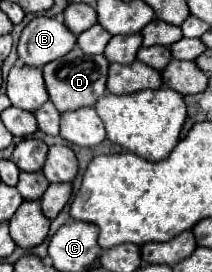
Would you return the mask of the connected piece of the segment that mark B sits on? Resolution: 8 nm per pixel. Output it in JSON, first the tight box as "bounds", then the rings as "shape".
{"bounds":[18,16,76,68],"shape":[[[36,16],[20,34],[18,58],[26,66],[42,68],[44,64],[68,54],[74,46],[76,36],[66,30],[64,22],[48,16]]]}

